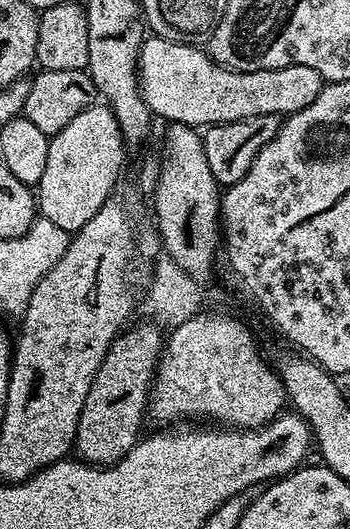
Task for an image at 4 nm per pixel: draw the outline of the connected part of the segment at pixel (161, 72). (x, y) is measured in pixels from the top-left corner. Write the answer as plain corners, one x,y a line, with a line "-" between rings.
156,36
146,37
141,43
139,81
141,94
156,117
158,114
159,117
166,118
166,123
181,122
184,126
194,128
215,126
218,122
234,122
264,114
288,116
307,108
307,104
311,104
311,100
319,96
323,85
323,80
319,72
315,72
315,68
288,66
278,70
260,70
259,72
226,70
224,66
213,61
201,46
188,46
185,42

